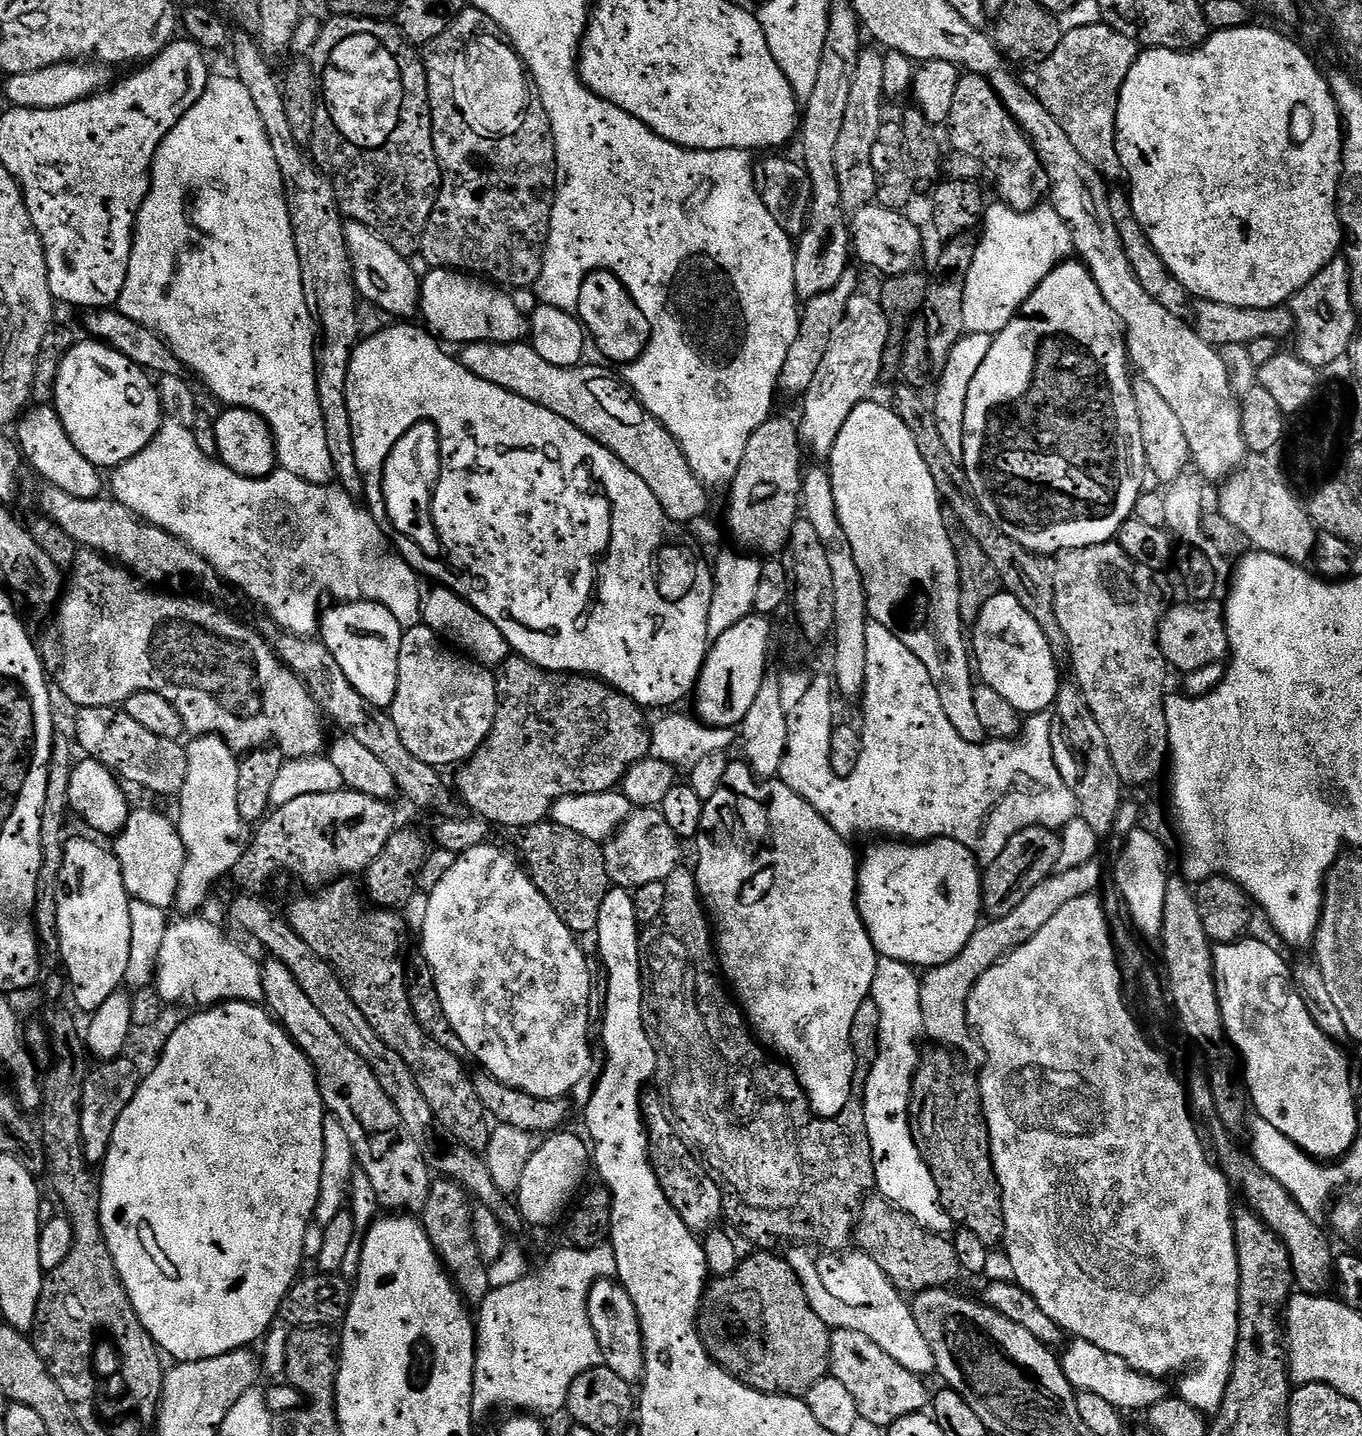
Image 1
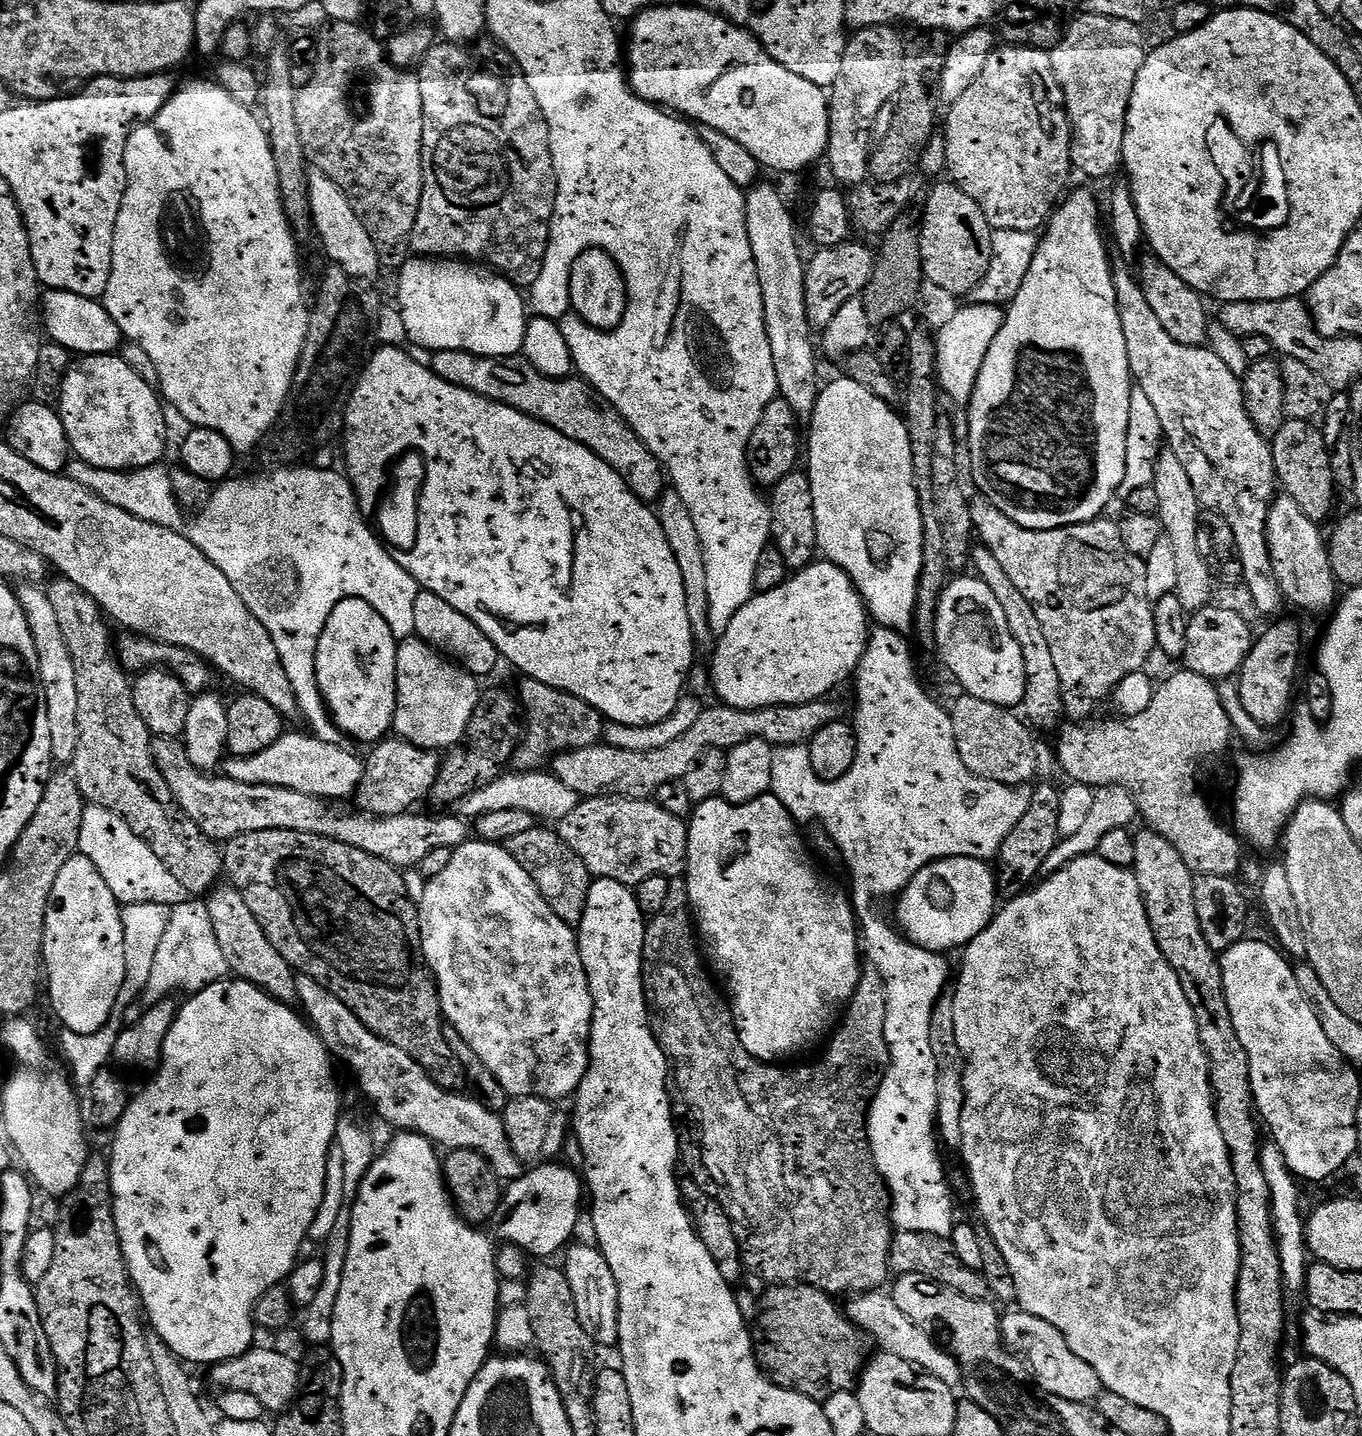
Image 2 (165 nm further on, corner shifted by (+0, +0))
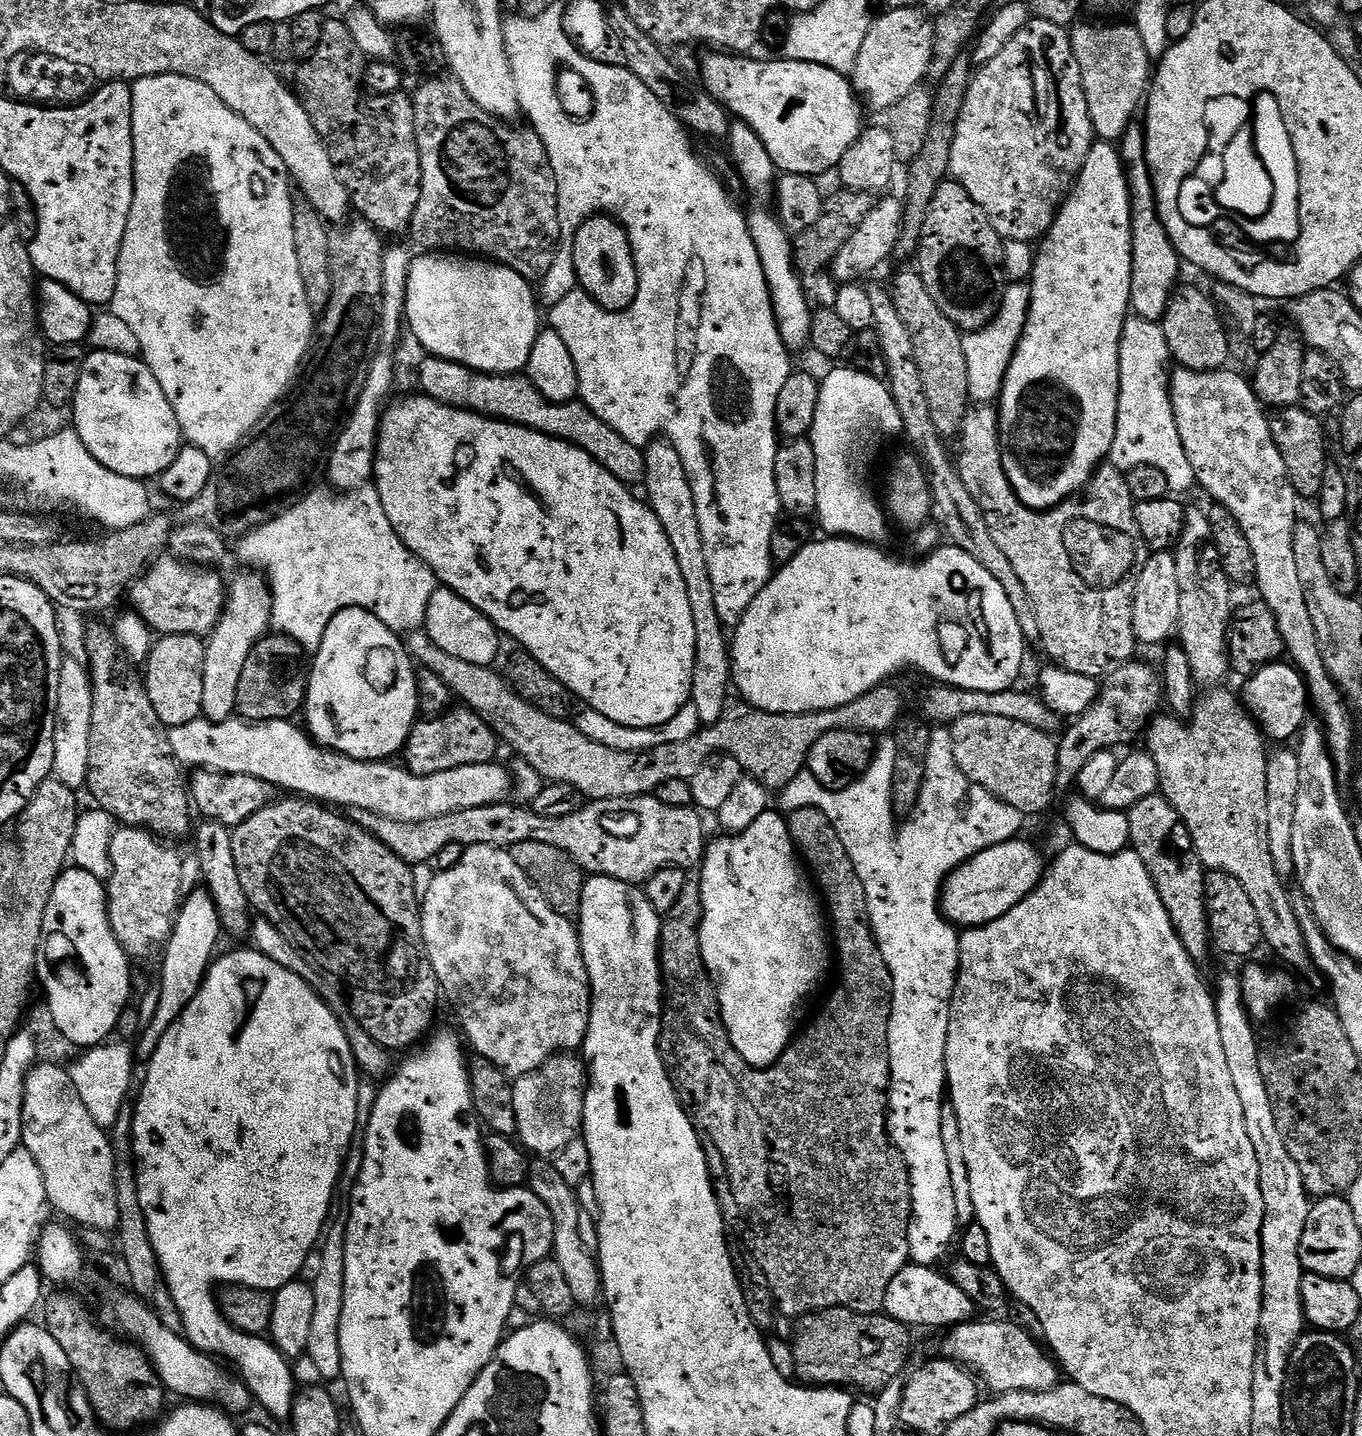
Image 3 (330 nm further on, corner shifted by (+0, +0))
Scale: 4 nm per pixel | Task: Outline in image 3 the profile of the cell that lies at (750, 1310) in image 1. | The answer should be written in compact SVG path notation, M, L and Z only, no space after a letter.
M823 1308L821 1312L809 1312L795 1321L796 1333L792 1336L792 1360L796 1363L799 1379L808 1386L821 1388L861 1388L864 1392L877 1394L904 1371L908 1355L912 1352L912 1336L909 1325L898 1322L887 1314L861 1314L849 1308Z

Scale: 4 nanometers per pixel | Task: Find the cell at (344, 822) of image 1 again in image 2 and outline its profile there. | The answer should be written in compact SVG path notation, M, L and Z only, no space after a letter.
M385 738L379 743L375 745L376 748L373 750L369 756L366 756L366 763L364 766L364 777L362 778L362 782L360 783L360 787L356 790L356 795L354 797L355 807L362 812L373 812L376 816L401 816L404 812L412 812L415 809L415 804L419 802L419 800L427 801L429 799L430 793L432 791L432 787L434 786L434 782L438 778L438 774L440 773L440 766L442 763L441 757L437 755L435 751L428 751L426 749L419 748L416 745L412 745L411 742L402 740L399 738Z

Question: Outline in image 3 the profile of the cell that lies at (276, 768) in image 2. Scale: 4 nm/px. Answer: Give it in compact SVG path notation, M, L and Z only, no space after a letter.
M201 718L186 726L167 729L168 745L172 751L172 759L185 769L225 772L227 776L234 774L253 776L277 789L285 788L288 791L285 793L295 794L300 798L318 800L329 806L345 808L344 810L353 808L370 810L382 818L394 818L398 822L426 822L426 818L438 818L442 814L450 814L474 806L499 804L509 799L514 788L514 780L509 769L507 772L500 762L458 766L458 770L442 770L442 774L419 776L409 772L403 766L395 768L392 762L355 760L343 756L341 752L331 752L329 748L321 748L303 727L295 728L294 725L292 720L249 722L243 718L223 720L214 724L210 720Z

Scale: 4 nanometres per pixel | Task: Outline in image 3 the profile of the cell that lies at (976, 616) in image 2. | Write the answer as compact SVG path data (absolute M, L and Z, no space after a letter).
M847 538L813 539L788 564L783 565L760 591L758 598L748 604L746 614L740 623L735 625L730 636L730 655L732 657L732 684L741 692L743 703L753 704L767 712L778 714L802 714L803 712L821 712L834 710L838 706L846 706L846 702L854 702L854 698L862 698L871 688L885 683L888 676L896 676L907 668L913 668L924 676L929 676L936 684L948 684L951 688L962 690L982 690L983 692L1007 692L1020 676L1020 667L1024 664L1024 647L1026 641L1024 631L1020 628L1018 618L1014 614L1014 606L1010 606L1010 598L1006 598L1006 590L1002 590L1002 582L997 582L994 574L986 570L966 550L955 546L940 548L929 554L925 560L911 564L908 560L895 560L874 544L861 544L859 540Z

